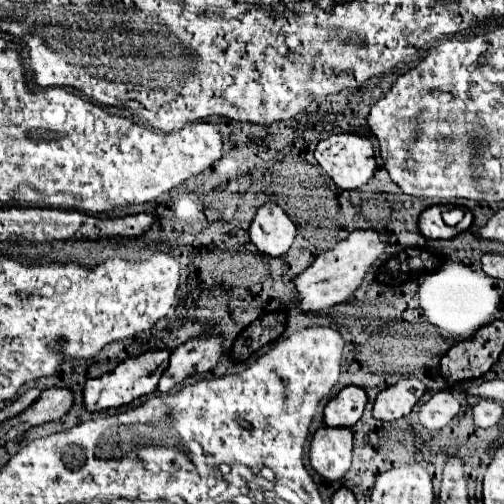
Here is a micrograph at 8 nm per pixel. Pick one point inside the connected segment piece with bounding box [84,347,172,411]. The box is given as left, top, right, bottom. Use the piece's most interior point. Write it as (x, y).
(139, 375)

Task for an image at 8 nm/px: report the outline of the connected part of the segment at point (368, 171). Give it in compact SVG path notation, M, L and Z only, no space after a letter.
M334 133L326 139L322 139L314 153L316 161L324 169L324 173L342 189L358 189L362 187L376 171L376 159L374 159L374 147L372 141L358 133Z

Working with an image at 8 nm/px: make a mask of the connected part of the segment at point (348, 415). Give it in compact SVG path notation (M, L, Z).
M358 385L344 387L324 409L324 423L330 427L352 427L368 403L366 391Z

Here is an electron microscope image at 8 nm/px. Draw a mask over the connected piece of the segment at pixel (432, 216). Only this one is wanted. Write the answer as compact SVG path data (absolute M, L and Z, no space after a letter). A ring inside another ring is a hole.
M432 205L432 207L428 207L426 211L422 211L420 221L418 221L420 233L422 233L424 237L428 237L428 239L452 239L454 235L466 231L466 229L472 225L474 215L472 215L472 211L468 211L468 209L466 209L464 219L462 219L458 225L454 225L454 227L446 225L446 221L442 219L442 213L448 211L448 209L452 209L452 205Z

